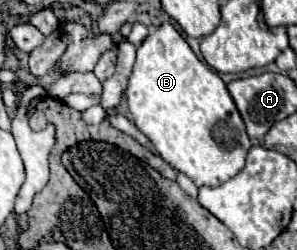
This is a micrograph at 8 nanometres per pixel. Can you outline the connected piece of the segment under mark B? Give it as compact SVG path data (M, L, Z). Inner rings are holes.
M166 22L158 26L138 48L130 84L126 88L126 98L136 128L152 142L156 154L164 158L176 172L186 174L198 188L220 186L244 168L244 160L252 144L246 134L246 126L240 120L236 104L228 94L222 78L206 62L200 62L196 58L192 48L172 24Z

